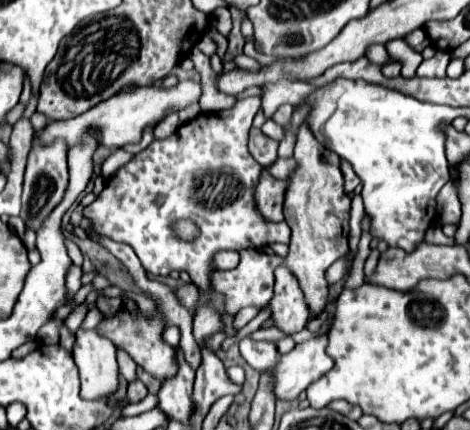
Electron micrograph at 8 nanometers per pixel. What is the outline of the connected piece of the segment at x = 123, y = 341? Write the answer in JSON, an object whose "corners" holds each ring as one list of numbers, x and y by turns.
{"corners":[[122,303,122,307,116,313,104,315,104,319,96,327,96,331,102,337,110,339,118,349,126,351,134,359,134,363,140,365,144,371,148,371,152,377,156,377,158,381,166,381,178,373,178,365,176,365,178,361,176,361,176,347,168,345,162,339,164,327,166,327,166,321,164,321,164,315,160,313,160,309,154,309,152,315,146,315,138,305,136,305,136,309,130,309,126,303]]}

